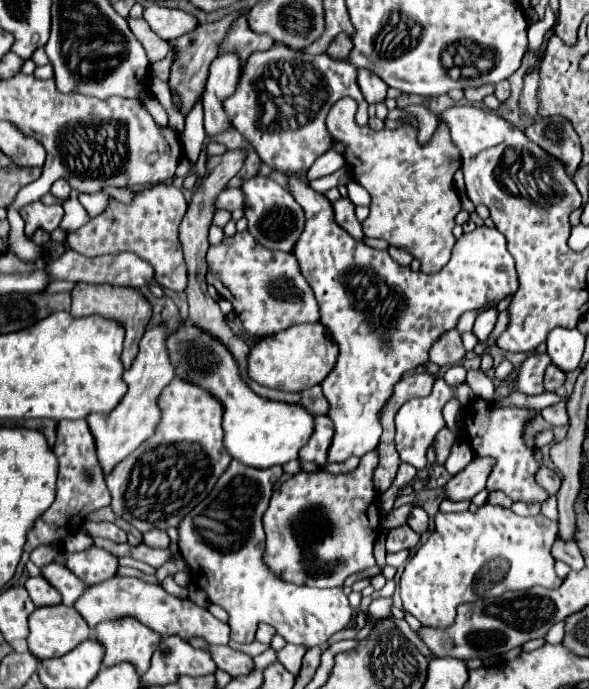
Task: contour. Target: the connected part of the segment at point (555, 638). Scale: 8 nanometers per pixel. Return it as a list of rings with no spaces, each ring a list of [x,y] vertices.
[[[559,622],[559,624],[555,624],[555,626],[547,632],[545,640],[551,642],[551,644],[557,644],[557,642],[563,640],[563,636],[565,636],[565,622]]]

